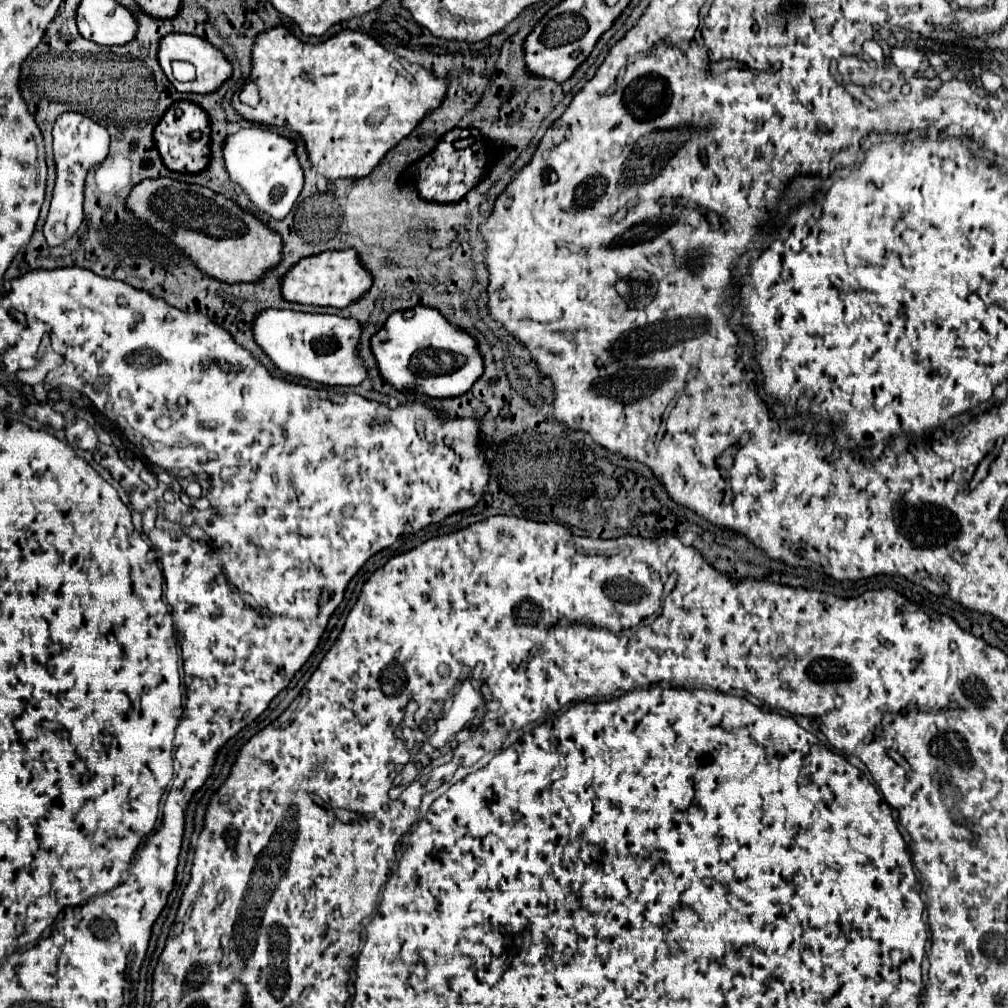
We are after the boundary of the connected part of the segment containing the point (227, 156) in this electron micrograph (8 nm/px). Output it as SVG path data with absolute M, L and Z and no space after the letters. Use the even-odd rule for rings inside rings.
M242 128L230 134L224 144L224 160L230 178L240 184L250 200L272 218L284 218L304 186L304 172L296 156L296 144L266 128Z

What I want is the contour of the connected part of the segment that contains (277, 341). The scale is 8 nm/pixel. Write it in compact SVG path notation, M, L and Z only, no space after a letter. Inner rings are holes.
M264 310L258 314L254 322L254 336L260 348L272 358L272 362L286 374L304 376L308 380L326 384L326 386L356 386L368 378L368 370L360 358L358 344L360 344L362 324L354 318L340 318L332 314L304 314L294 310Z

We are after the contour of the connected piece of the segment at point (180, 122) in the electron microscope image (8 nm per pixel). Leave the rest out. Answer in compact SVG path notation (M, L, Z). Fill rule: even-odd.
M184 100L174 104L174 108L168 108L162 122L154 130L154 142L166 168L174 172L184 172L184 174L186 172L200 174L210 164L210 132L212 130L210 130L208 114L198 104Z

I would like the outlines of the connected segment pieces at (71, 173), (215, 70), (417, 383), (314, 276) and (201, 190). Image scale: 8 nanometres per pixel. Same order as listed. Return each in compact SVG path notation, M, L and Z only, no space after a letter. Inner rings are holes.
M78 112L62 114L54 124L52 136L54 136L56 186L53 189L43 234L46 241L56 241L56 245L61 245L74 236L84 220L84 212L82 212L84 178L92 166L100 164L106 158L108 146L110 146L110 136L104 126L100 126L92 118L78 114Z
M170 34L170 36L164 36L164 38L160 40L158 60L160 60L160 66L162 66L164 74L168 76L168 80L172 82L172 86L174 86L178 92L212 94L212 92L216 92L226 80L232 78L232 64L228 62L228 58L226 58L216 46L212 46L210 42L206 42L204 38L198 38L198 36L192 36L192 34ZM174 60L190 62L190 64L196 68L196 80L192 80L192 82L178 82L176 78L172 78L172 68L170 68L170 64L172 64Z
M428 306L394 312L390 320L386 320L384 328L376 332L372 350L378 360L378 368L388 384L398 390L426 394L432 398L462 396L484 372L484 360L480 356L476 338L472 338L460 326L448 322L436 308ZM456 342L462 342L460 356L456 352Z
M328 250L316 256L302 258L284 278L282 278L282 296L288 302L312 304L312 306L332 306L346 308L354 300L362 298L372 286L372 274L362 266L358 252L348 250Z
M170 178L144 180L130 192L126 208L156 230L164 230L164 236L178 244L202 272L222 282L258 282L282 260L282 236L210 188Z

